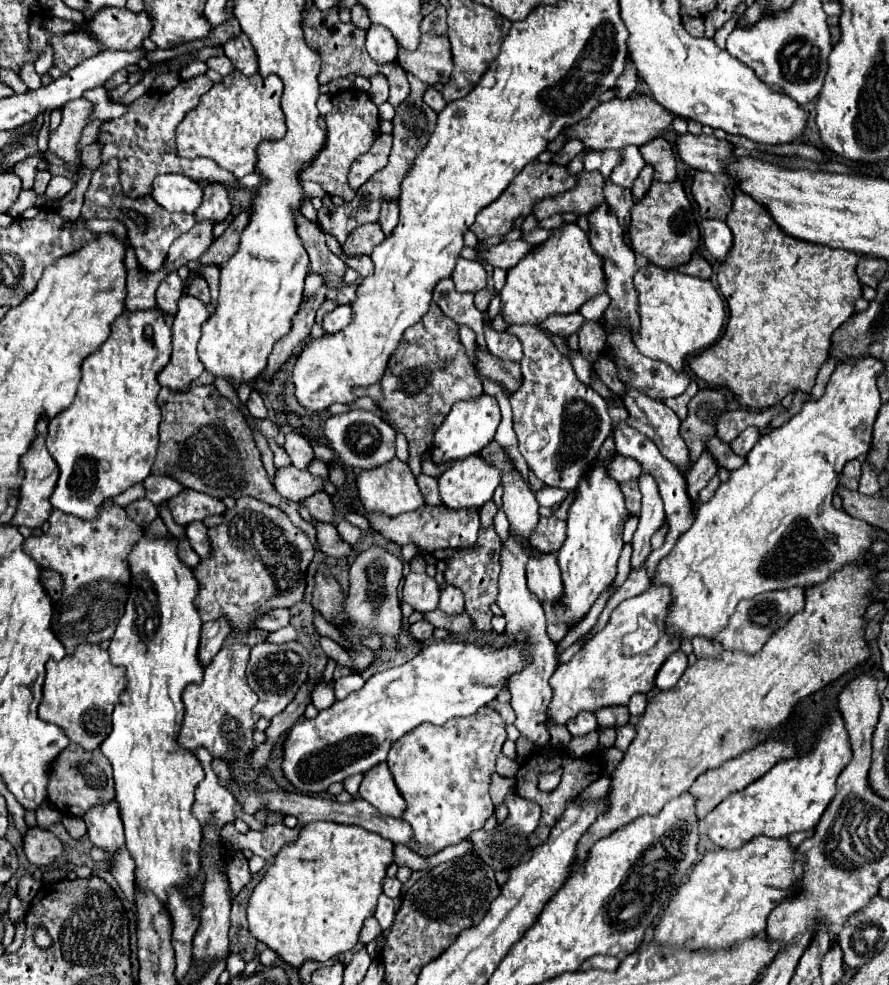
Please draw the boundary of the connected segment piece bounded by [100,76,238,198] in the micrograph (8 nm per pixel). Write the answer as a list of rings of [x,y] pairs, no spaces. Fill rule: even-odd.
[[[196,76],[190,80],[180,80],[172,92],[166,94],[144,94],[136,102],[128,106],[128,112],[122,118],[116,120],[106,120],[100,128],[100,144],[102,144],[102,160],[118,158],[120,162],[120,184],[124,194],[130,198],[140,198],[148,196],[152,192],[152,180],[158,174],[184,174],[196,182],[222,182],[236,183],[236,178],[216,166],[210,158],[180,158],[174,150],[174,134],[184,118],[186,110],[192,110],[200,96],[206,94],[212,88],[212,80],[208,76]]]

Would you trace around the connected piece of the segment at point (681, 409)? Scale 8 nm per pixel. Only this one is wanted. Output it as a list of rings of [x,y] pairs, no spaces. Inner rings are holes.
[[[690,382],[690,386],[684,390],[684,394],[680,394],[680,396],[676,396],[676,398],[672,398],[672,400],[664,400],[664,404],[668,404],[668,408],[672,408],[680,420],[684,420],[684,416],[686,416],[686,406],[688,406],[688,402],[694,398],[696,392],[698,392],[696,382]]]

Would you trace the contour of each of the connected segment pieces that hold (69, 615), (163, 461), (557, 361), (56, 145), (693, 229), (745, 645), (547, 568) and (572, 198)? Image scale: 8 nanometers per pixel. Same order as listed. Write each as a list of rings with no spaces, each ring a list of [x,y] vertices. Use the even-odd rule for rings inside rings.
[[[104,504],[92,522],[54,510],[48,524],[50,530],[46,534],[26,538],[24,552],[42,568],[56,570],[64,576],[62,598],[54,604],[52,630],[66,652],[72,654],[78,644],[100,644],[112,638],[128,600],[128,552],[142,536],[142,528],[116,504]]]
[[[212,384],[192,386],[184,392],[172,392],[168,388],[162,388],[158,394],[158,404],[162,408],[160,452],[152,466],[152,474],[170,476],[184,488],[206,492],[220,500],[224,496],[232,498],[252,496],[270,506],[276,506],[284,510],[288,518],[308,534],[314,548],[318,550],[316,532],[312,524],[300,518],[298,504],[282,498],[280,492],[276,492],[276,488],[270,484],[266,470],[262,466],[260,450],[254,444],[252,430],[248,428],[248,422],[240,408],[236,408],[230,400],[222,398]]]
[[[526,324],[510,326],[508,332],[518,336],[524,352],[520,362],[522,386],[510,394],[514,432],[516,438],[520,438],[520,454],[544,486],[572,492],[578,486],[580,476],[584,476],[596,460],[602,442],[612,432],[608,404],[596,390],[584,386],[576,378],[570,360],[558,352],[554,342],[542,330]]]
[[[86,98],[72,100],[72,104],[64,104],[62,122],[50,136],[48,150],[54,152],[60,160],[64,160],[70,172],[76,172],[80,168],[78,140],[84,126],[90,120],[90,114],[92,114],[92,104]]]
[[[678,180],[672,184],[652,182],[646,196],[638,200],[634,208],[630,208],[630,226],[626,230],[626,240],[636,254],[642,254],[648,258],[648,262],[664,270],[678,268],[678,264],[686,264],[690,260],[692,252],[698,248],[700,230],[692,204],[688,202],[686,192]]]
[[[786,588],[780,592],[764,592],[750,600],[742,600],[728,620],[724,632],[716,634],[716,642],[722,644],[726,650],[742,650],[746,654],[756,654],[762,650],[766,640],[784,624],[804,608],[804,590],[802,588]]]
[[[540,552],[540,560],[528,560],[526,580],[538,600],[554,600],[562,596],[562,578],[556,562],[556,552]]]
[[[580,172],[580,184],[572,188],[572,192],[562,192],[560,196],[548,196],[540,200],[534,208],[536,220],[550,218],[554,214],[564,214],[564,212],[574,212],[574,214],[588,214],[594,210],[598,204],[604,202],[604,178],[600,172]]]

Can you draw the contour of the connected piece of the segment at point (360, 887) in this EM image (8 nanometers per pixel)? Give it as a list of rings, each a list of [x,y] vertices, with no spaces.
[[[336,822],[306,824],[298,840],[280,850],[274,862],[266,868],[264,878],[254,888],[246,910],[250,934],[294,968],[300,968],[306,960],[326,962],[352,950],[358,942],[364,920],[376,910],[388,864],[392,864],[392,842],[374,832]]]

